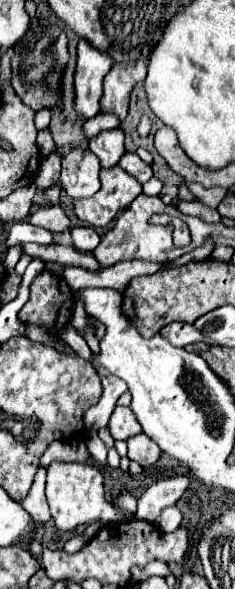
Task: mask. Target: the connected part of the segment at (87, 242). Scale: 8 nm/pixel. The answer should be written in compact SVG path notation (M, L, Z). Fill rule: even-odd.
M73 227L71 237L73 237L73 247L83 253L93 251L99 243L99 235L91 227Z

